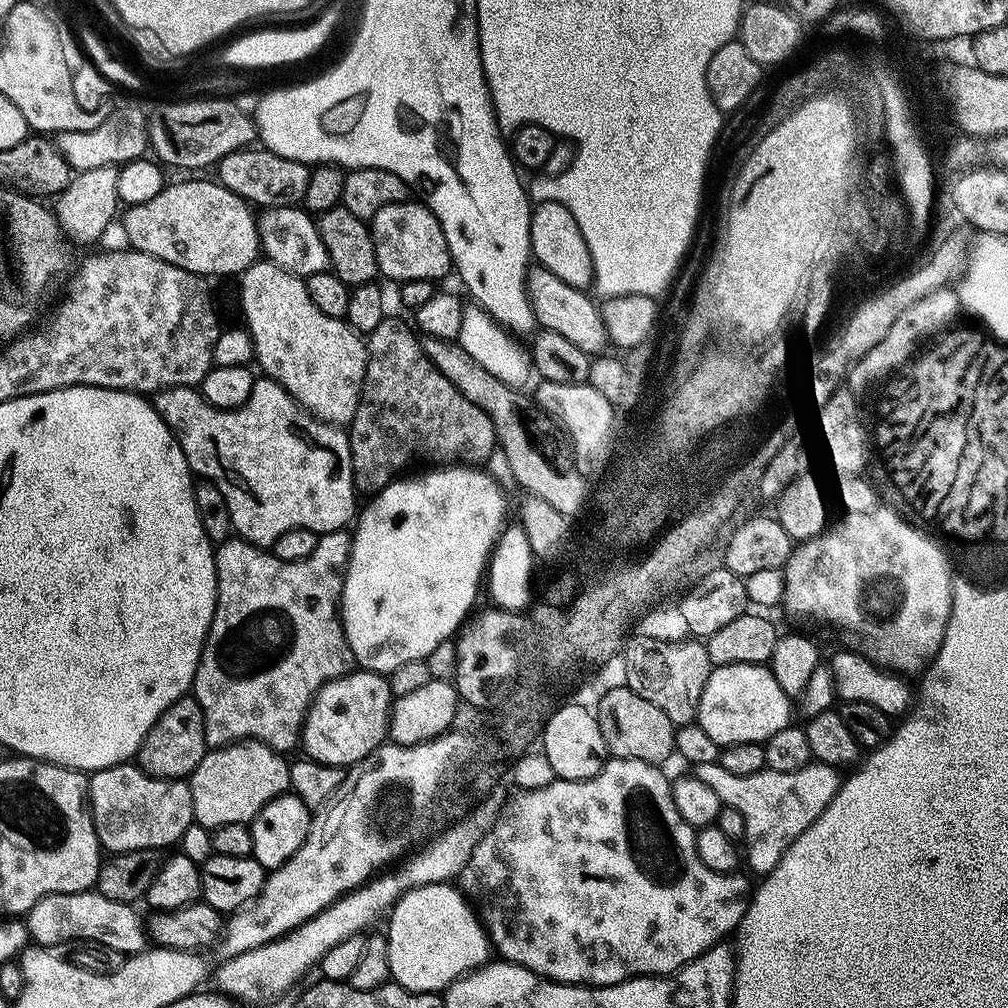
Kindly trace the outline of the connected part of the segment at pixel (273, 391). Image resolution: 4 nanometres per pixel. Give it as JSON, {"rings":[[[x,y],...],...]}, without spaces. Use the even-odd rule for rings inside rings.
{"rings":[[[267,378],[257,379],[250,398],[240,408],[215,408],[195,387],[187,388],[186,386],[167,388],[155,393],[151,397],[151,402],[158,410],[160,417],[166,422],[168,429],[174,434],[174,438],[186,458],[188,467],[192,469],[199,479],[214,482],[214,486],[218,486],[218,490],[222,490],[222,498],[226,498],[226,506],[230,510],[232,531],[239,539],[249,540],[257,548],[268,550],[271,549],[274,542],[278,542],[281,534],[286,534],[286,530],[298,530],[301,528],[302,530],[314,530],[323,534],[347,529],[353,523],[358,512],[358,504],[356,508],[358,489],[354,478],[354,470],[352,469],[352,454],[347,431],[335,424],[321,423],[311,412],[305,410],[278,382]]]}

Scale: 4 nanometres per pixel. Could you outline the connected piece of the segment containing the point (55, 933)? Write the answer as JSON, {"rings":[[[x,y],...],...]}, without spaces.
{"rings":[[[95,890],[50,894],[26,913],[26,927],[29,937],[37,945],[49,950],[55,949],[55,944],[64,944],[67,940],[93,940],[116,952],[135,954],[145,951],[149,943],[147,940],[150,940],[145,921],[142,916],[140,920],[136,910],[133,905],[114,902]]]}

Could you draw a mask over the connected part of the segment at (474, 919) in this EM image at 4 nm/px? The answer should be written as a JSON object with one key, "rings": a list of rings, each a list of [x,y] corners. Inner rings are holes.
{"rings":[[[451,883],[410,889],[392,907],[387,920],[391,979],[408,992],[439,993],[460,976],[489,963],[490,937],[473,905]]]}

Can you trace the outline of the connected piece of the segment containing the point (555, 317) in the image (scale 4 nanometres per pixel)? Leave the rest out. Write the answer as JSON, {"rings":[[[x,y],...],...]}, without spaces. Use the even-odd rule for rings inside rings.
{"rings":[[[539,266],[528,269],[528,297],[536,315],[537,325],[543,331],[562,334],[562,338],[574,342],[584,353],[598,356],[609,345],[608,328],[604,325],[597,301],[592,301],[588,295],[585,289],[562,282],[562,278],[558,278],[558,274],[550,274],[550,270]]]}

